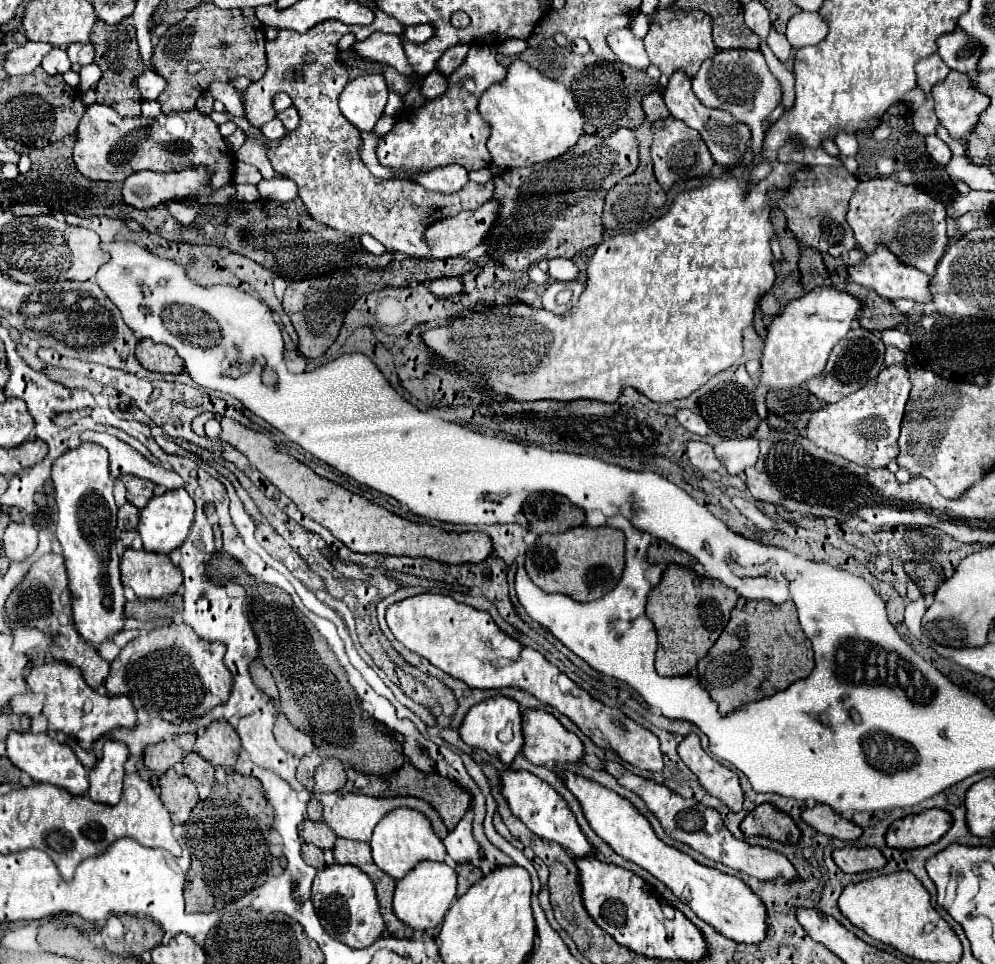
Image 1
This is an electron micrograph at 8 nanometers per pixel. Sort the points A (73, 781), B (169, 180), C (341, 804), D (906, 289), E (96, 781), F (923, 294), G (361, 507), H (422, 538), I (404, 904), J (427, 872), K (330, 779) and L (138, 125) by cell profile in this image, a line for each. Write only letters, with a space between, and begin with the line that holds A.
A
B
C
D F
E
G H
I J
K
L

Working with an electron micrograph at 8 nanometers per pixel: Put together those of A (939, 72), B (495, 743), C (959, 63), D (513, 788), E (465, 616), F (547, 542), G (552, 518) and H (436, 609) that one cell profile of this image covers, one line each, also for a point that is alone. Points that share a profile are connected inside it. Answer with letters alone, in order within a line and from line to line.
A
B
C
D
E H
F
G

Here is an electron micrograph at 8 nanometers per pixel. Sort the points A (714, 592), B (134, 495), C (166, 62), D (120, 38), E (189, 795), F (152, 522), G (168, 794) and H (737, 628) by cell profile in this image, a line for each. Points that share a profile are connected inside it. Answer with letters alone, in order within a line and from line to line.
A
B
C
D
E G
F
H

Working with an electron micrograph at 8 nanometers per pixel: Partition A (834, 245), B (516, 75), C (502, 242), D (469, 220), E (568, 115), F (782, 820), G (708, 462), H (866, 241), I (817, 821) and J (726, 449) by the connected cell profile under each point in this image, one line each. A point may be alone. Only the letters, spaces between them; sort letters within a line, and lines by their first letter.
A
B E
C
D
F
G
H
I
J

